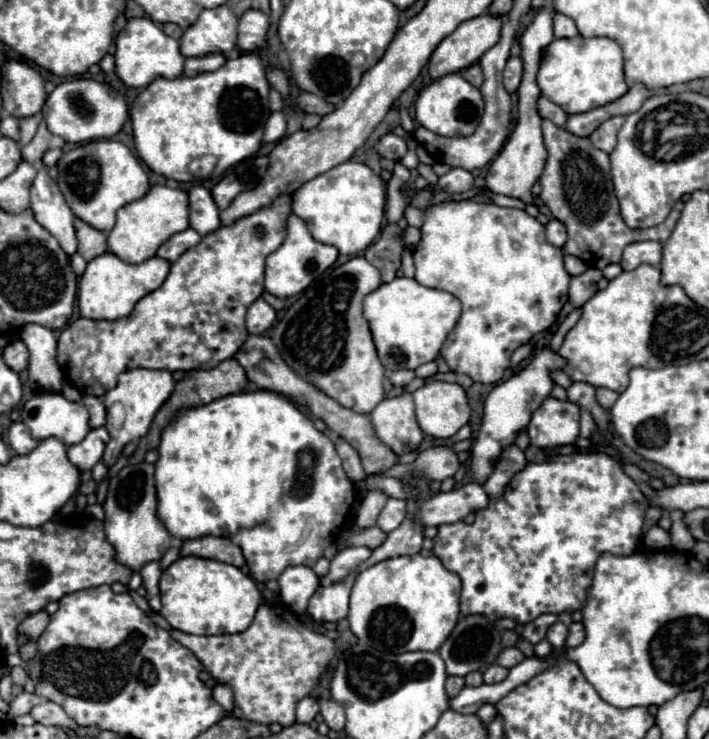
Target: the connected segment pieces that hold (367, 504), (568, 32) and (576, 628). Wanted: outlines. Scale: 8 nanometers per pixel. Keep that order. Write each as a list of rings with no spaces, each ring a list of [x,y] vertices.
[[[370,491],[370,493],[366,493],[366,497],[360,503],[358,515],[356,515],[356,527],[358,529],[366,529],[366,527],[376,525],[378,513],[382,511],[386,499],[388,497],[382,491]]]
[[[558,13],[554,17],[554,37],[556,39],[564,39],[564,37],[576,37],[576,35],[578,35],[576,23],[570,17]]]
[[[572,623],[570,625],[570,633],[568,633],[568,639],[566,639],[566,649],[570,647],[578,647],[582,641],[584,641],[584,625],[582,623]]]

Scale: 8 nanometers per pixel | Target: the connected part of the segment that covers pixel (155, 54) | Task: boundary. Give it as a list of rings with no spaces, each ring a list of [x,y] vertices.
[[[148,17],[130,19],[116,37],[116,73],[128,87],[146,87],[154,77],[180,77],[184,57],[176,39],[164,35]]]

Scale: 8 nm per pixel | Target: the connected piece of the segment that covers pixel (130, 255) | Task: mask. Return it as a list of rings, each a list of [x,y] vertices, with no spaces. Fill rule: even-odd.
[[[152,185],[146,197],[124,205],[116,213],[116,225],[108,233],[108,249],[128,263],[142,263],[154,257],[158,247],[168,237],[188,227],[188,193],[182,189],[170,189],[166,185]]]

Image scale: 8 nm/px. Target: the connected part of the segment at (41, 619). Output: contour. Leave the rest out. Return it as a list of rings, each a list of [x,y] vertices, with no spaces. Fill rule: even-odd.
[[[38,611],[30,617],[26,617],[26,621],[22,621],[22,625],[18,625],[18,633],[28,635],[30,639],[36,639],[36,637],[42,635],[48,621],[50,621],[50,615],[46,611]]]

